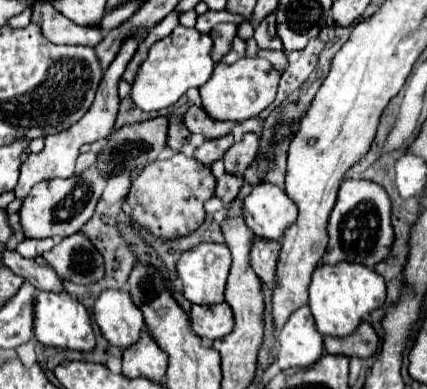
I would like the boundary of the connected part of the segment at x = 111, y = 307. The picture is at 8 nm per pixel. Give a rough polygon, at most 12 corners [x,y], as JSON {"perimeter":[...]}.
{"perimeter":[[106,289],[94,303],[102,335],[132,345],[144,317],[128,291]]}

